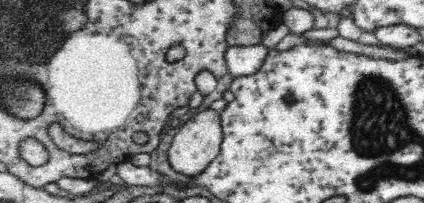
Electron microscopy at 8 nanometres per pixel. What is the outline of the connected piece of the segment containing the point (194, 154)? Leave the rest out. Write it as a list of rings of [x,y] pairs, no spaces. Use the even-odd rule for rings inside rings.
[[[216,109],[200,110],[182,125],[168,150],[168,161],[174,171],[196,175],[220,154],[223,135],[221,113]]]

